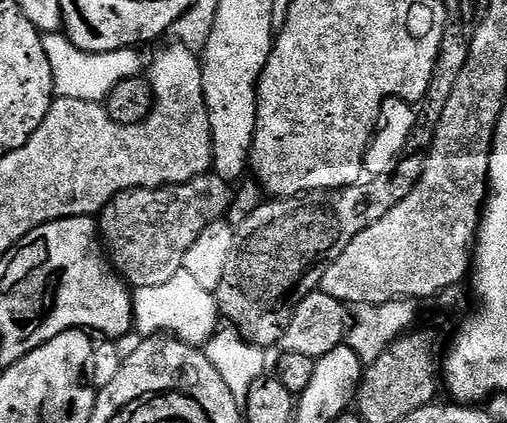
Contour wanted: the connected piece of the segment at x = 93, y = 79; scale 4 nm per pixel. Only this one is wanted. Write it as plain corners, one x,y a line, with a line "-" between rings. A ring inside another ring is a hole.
61,32
44,33
41,41
47,60
51,63
53,91
58,99
67,97
75,98
77,101
102,103
119,81
138,76
143,70
143,60
141,64
138,49
120,48
117,51
85,52
75,47
68,35

